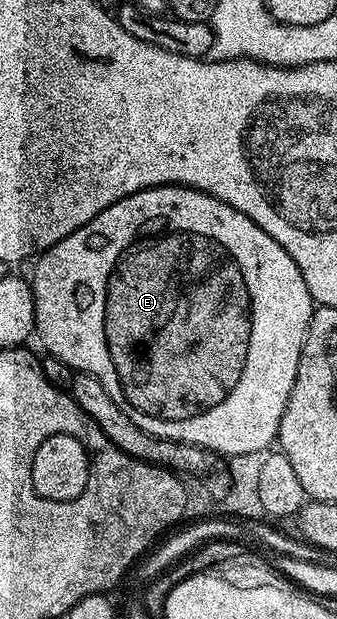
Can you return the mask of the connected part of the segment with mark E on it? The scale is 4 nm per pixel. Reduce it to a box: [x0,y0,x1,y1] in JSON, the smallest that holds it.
[32,185,316,459]

